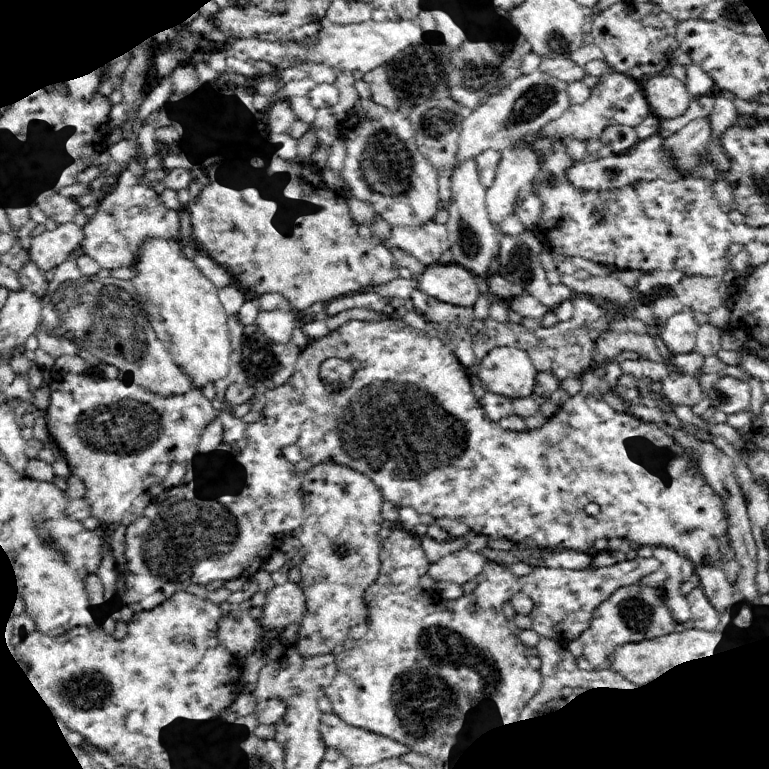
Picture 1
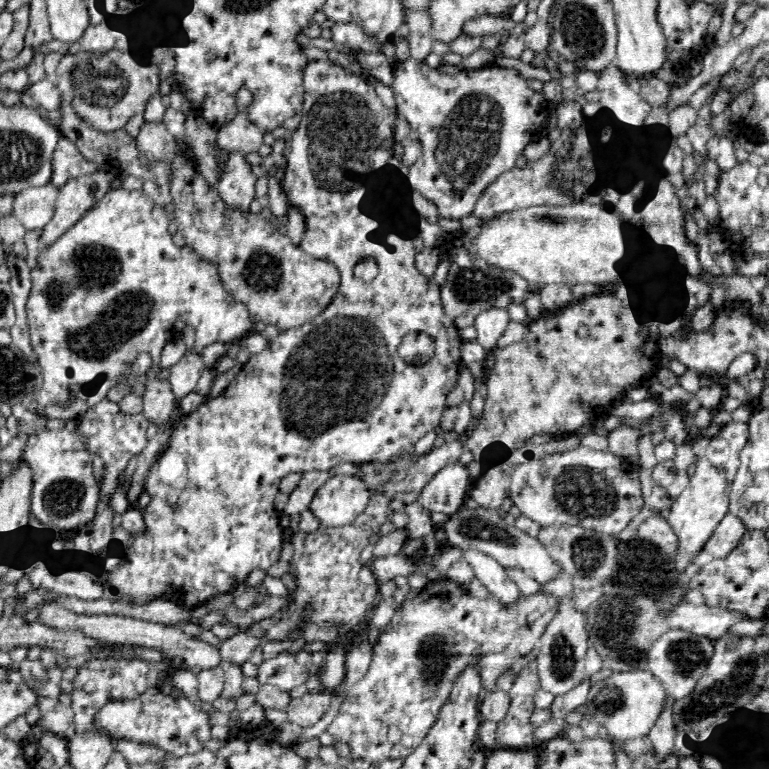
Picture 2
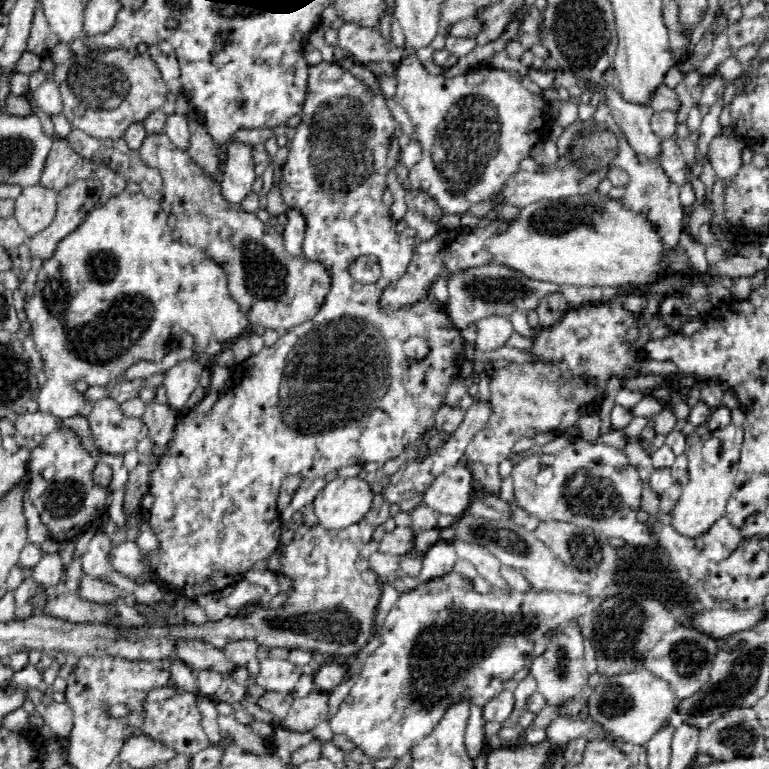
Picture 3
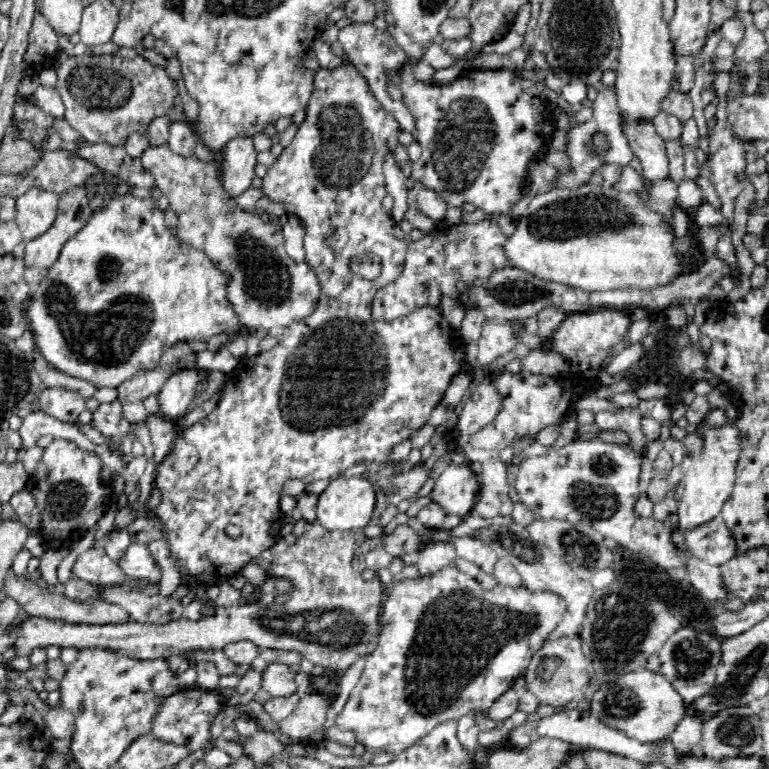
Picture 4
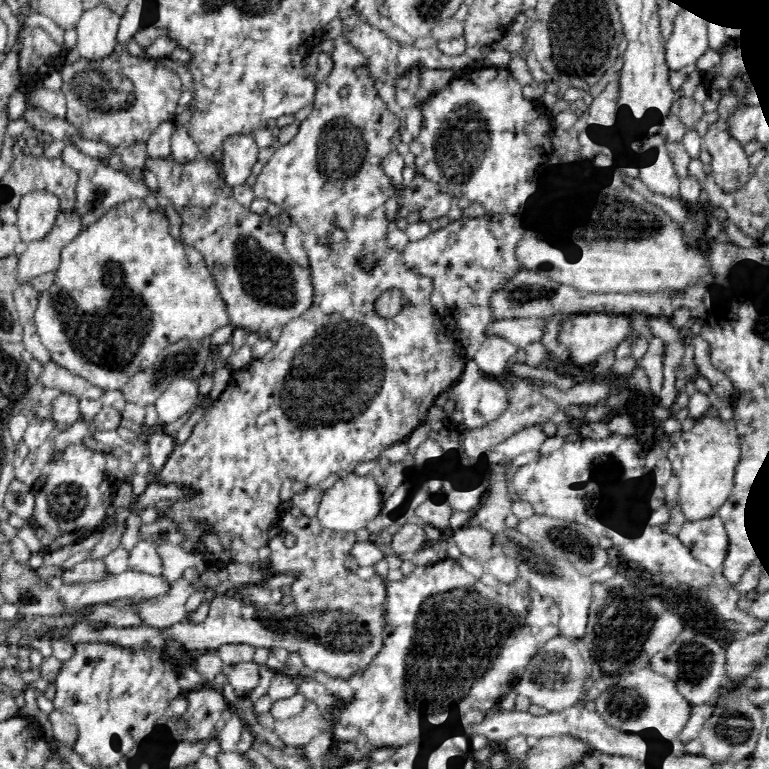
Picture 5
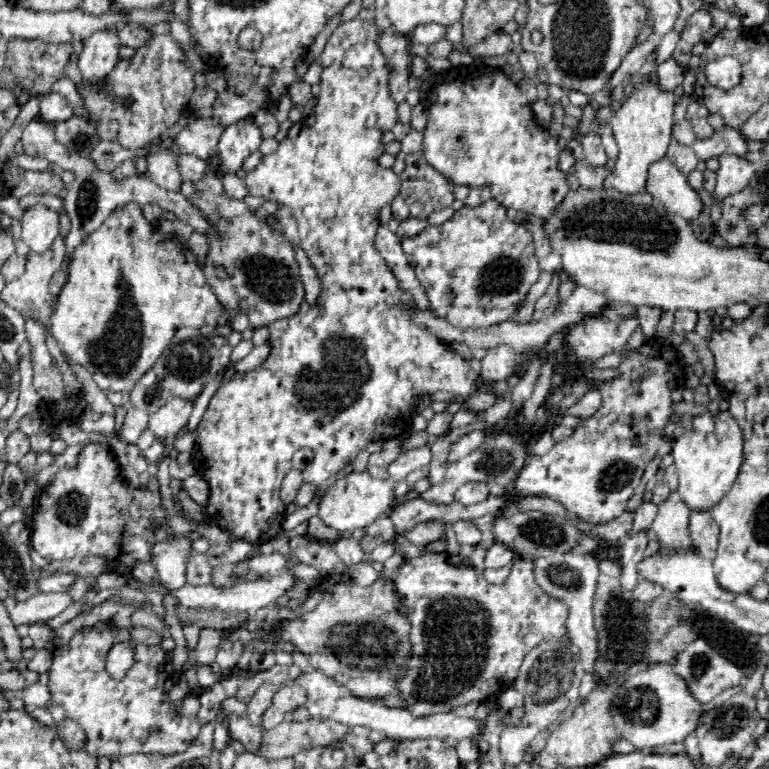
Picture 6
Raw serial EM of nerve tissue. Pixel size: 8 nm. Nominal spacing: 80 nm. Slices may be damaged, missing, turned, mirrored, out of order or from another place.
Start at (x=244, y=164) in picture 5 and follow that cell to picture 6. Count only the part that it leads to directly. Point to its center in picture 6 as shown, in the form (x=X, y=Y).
(x=242, y=139)

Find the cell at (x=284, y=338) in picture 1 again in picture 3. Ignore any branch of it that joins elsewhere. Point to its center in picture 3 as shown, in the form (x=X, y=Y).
(x=493, y=332)

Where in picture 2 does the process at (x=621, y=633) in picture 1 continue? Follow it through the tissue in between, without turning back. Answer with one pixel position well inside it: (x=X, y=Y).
(x=65, y=495)

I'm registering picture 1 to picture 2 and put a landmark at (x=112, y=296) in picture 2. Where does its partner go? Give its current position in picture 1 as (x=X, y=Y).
(x=436, y=666)

